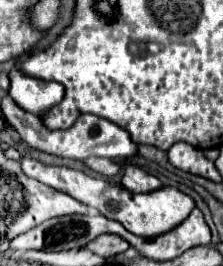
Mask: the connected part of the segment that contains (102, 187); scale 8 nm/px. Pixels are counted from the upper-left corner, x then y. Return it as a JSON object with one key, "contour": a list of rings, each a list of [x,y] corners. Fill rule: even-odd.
{"contour":[[[16,153],[16,159],[18,159],[18,163],[22,165],[22,171],[28,177],[38,179],[38,181],[50,185],[52,189],[64,191],[64,193],[72,195],[74,199],[82,201],[88,207],[96,207],[104,217],[122,223],[130,233],[140,235],[144,239],[154,239],[154,237],[158,237],[162,233],[172,231],[178,223],[182,223],[190,215],[190,211],[194,207],[194,201],[188,195],[174,189],[174,187],[163,186],[162,189],[152,191],[152,193],[132,195],[122,185],[110,183],[106,179],[94,179],[94,177],[82,173],[82,171],[72,171],[68,167],[46,167],[40,161],[30,159],[30,157],[22,157],[18,153]]]}

